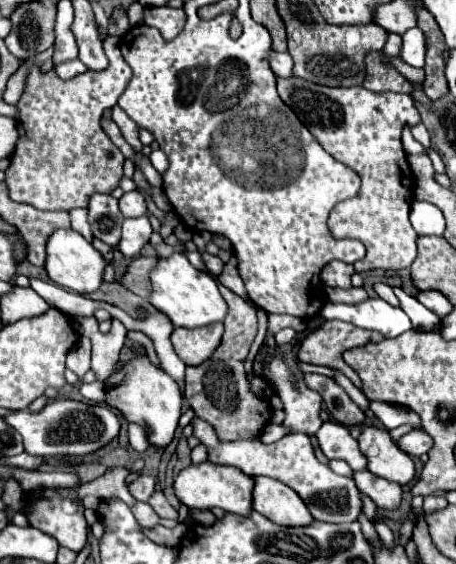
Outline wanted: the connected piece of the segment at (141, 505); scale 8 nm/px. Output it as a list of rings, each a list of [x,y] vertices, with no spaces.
[[[134,502],[134,506],[132,506],[130,510],[132,510],[134,518],[138,520],[138,524],[144,526],[144,528],[152,528],[152,526],[158,524],[158,520],[160,520],[146,502]]]

